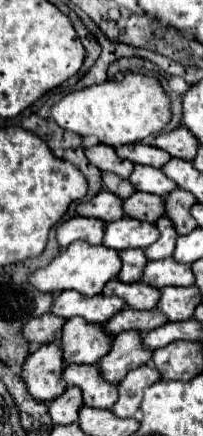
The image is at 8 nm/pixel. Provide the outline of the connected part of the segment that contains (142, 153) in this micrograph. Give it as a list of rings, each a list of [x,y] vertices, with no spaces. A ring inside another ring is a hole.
[[[132,143],[132,145],[120,145],[116,149],[118,157],[128,159],[128,161],[170,161],[170,155],[158,147],[152,145],[142,145],[142,143]]]

